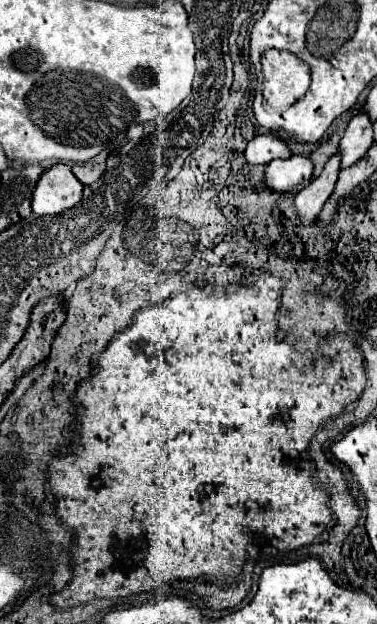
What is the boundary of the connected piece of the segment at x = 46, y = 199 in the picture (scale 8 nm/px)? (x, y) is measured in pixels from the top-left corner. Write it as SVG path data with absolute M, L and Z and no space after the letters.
M53 164L45 170L33 192L33 212L35 214L59 214L69 210L81 200L83 186L73 178L67 164Z

